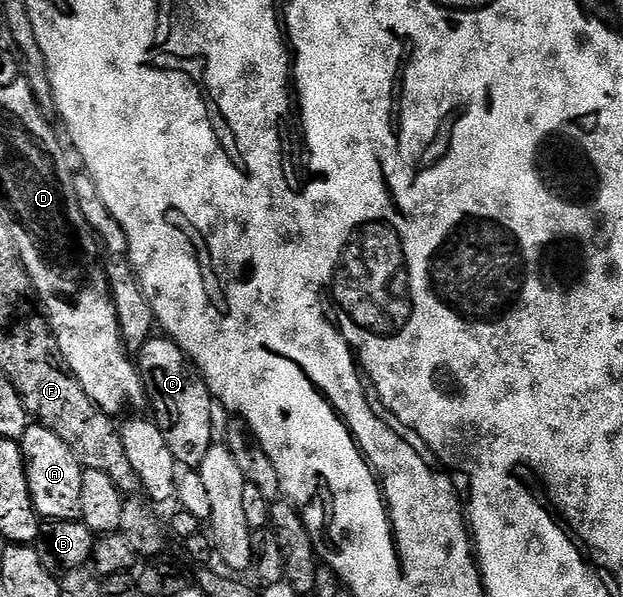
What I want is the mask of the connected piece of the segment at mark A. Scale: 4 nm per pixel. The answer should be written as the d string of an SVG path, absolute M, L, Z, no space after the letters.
M34 422L21 440L22 453L28 474L28 490L32 494L32 506L43 521L76 520L82 515L80 510L80 486L82 485L82 464L78 454L60 438L52 434L44 425Z

